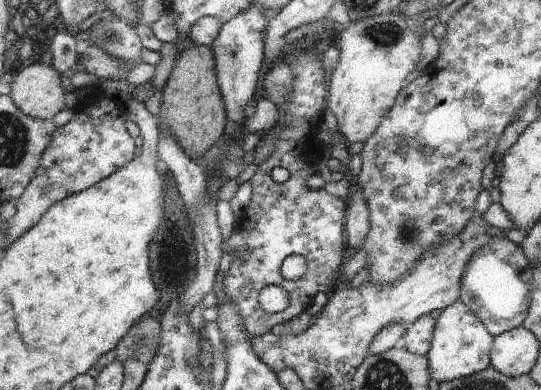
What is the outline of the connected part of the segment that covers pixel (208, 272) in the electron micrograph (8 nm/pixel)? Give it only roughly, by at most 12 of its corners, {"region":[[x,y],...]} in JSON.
{"region":[[170,131],[160,162],[174,173],[195,235],[198,273],[180,301],[191,313],[219,280],[225,250],[208,175]]}

